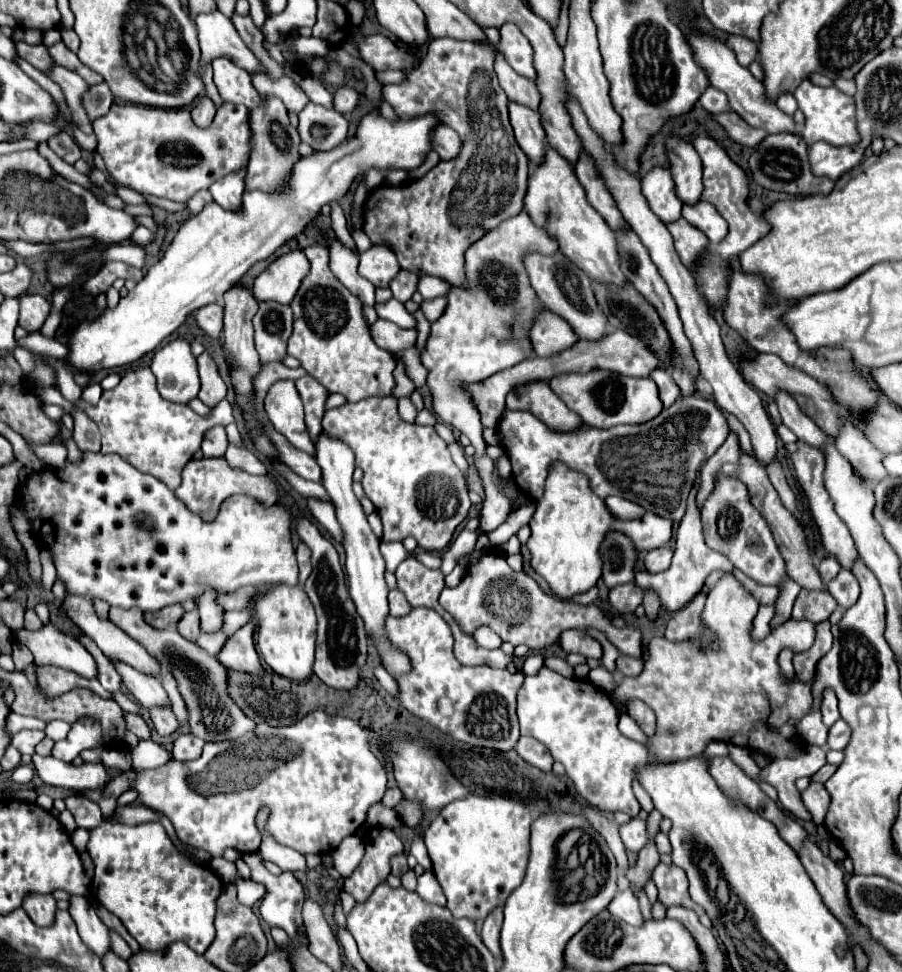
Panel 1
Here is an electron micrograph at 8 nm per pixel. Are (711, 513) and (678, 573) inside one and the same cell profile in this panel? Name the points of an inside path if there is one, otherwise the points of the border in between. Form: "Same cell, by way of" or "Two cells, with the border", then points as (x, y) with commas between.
Two cells, with the border (701, 508), (701, 522), (703, 523), (706, 545), (710, 549), (725, 555), (727, 560), (730, 560), (730, 563), (732, 563), (733, 568)

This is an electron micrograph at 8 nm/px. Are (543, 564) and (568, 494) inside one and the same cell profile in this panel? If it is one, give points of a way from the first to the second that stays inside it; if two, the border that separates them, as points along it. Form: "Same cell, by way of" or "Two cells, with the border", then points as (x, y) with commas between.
Same cell, by way of (554, 559), (566, 520), (558, 500)

